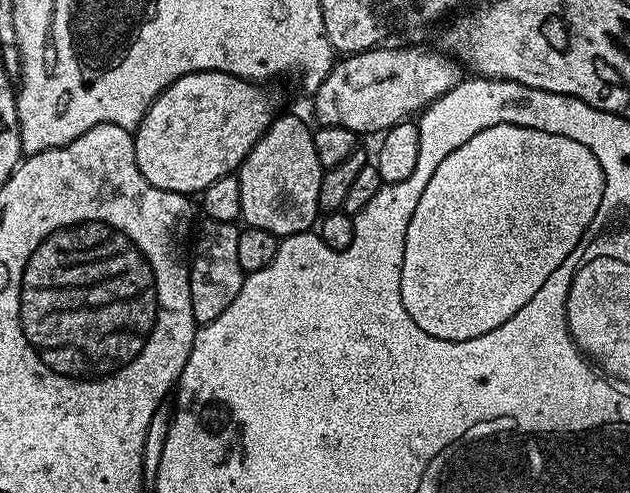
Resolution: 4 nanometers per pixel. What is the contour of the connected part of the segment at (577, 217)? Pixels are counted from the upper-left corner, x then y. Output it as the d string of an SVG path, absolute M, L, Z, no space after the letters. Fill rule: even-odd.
M495 124L492 127L488 127L485 131L480 131L479 135L476 135L471 142L467 142L466 144L470 145L470 161L466 161L466 157L454 157L454 155L451 154L449 160L445 161L445 164L439 168L437 176L430 182L430 188L426 190L425 196L422 197L422 204L418 207L418 211L414 215L413 224L410 226L409 240L407 240L404 245L404 249L406 250L406 270L405 277L403 277L403 297L408 299L406 300L407 309L410 309L410 314L413 314L413 319L416 323L421 324L424 331L431 328L440 339L452 339L453 341L456 339L474 339L477 334L489 332L487 326L497 324L499 321L503 321L504 323L505 320L514 317L516 311L519 310L524 303L535 300L538 294L547 288L546 283L549 281L550 276L569 259L570 252L581 243L582 236L587 236L587 234L591 232L591 225L594 224L596 218L599 216L600 210L603 208L603 197L605 195L605 172L601 170L600 163L596 157L592 155L592 151L576 140L568 139L559 133L532 131L532 127ZM493 301L502 301L502 305L496 306L495 309L490 309L490 304L492 304Z

